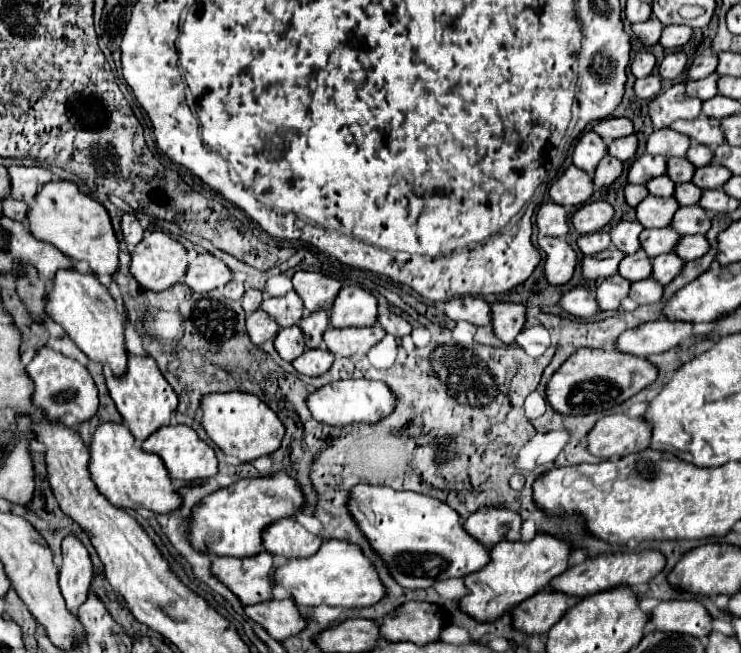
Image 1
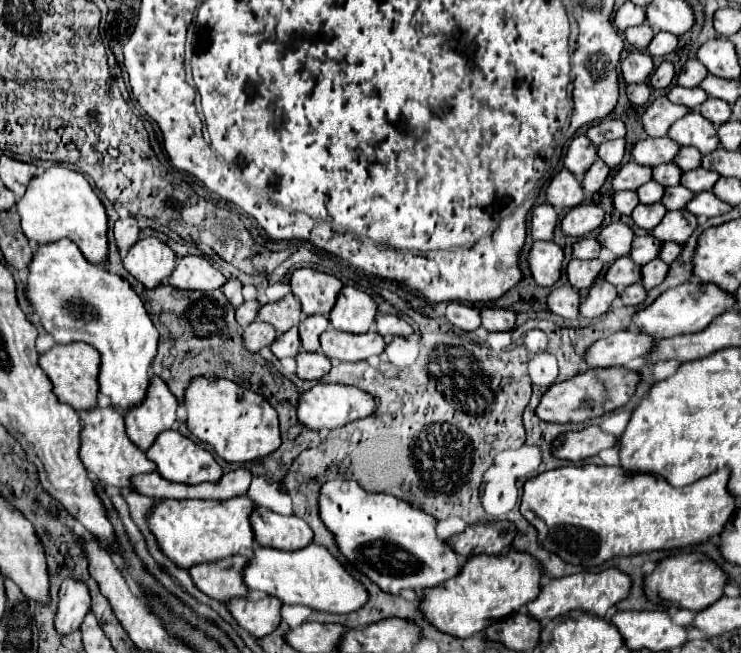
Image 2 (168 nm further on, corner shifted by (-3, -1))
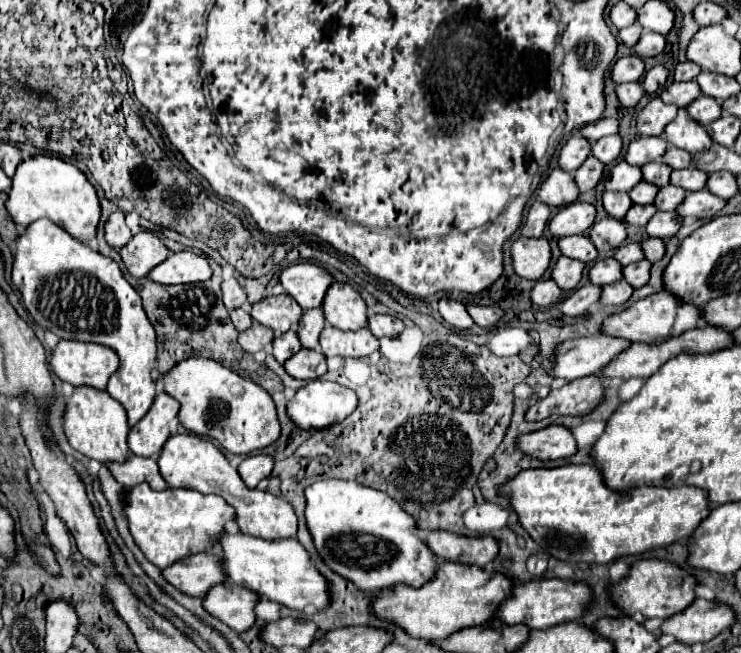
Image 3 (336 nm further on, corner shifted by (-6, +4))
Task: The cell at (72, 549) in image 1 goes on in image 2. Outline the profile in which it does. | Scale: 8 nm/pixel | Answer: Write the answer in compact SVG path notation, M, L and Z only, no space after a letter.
M69 575L61 583L61 591L59 591L59 609L55 617L57 631L71 633L79 629L79 625L83 623L83 617L89 611L89 605L91 605L89 587L81 579L75 579Z

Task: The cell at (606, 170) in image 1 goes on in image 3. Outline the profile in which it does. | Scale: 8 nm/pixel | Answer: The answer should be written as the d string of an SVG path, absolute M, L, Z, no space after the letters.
M588 156L586 162L574 172L574 180L576 180L578 190L580 190L580 192L592 190L592 188L600 182L602 172L604 172L604 164L602 164L602 162L596 162L596 158Z

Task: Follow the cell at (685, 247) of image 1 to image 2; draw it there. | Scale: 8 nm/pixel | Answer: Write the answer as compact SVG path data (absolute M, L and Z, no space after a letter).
M669 241L669 243L663 243L659 257L661 257L665 263L673 263L681 253L683 253L683 245Z

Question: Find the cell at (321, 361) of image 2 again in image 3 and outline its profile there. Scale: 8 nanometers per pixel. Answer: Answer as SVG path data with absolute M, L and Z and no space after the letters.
M302 348L286 364L286 372L298 380L316 380L326 374L326 356L316 350Z

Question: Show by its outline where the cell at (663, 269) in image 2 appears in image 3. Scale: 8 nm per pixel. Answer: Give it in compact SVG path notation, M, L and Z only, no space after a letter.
M644 260L634 262L632 266L622 268L622 276L632 288L640 288L640 286L644 286L644 282L648 282L648 266L652 266L652 264L648 264Z

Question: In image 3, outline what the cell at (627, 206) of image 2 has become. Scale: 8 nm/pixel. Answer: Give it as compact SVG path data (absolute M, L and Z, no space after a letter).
M604 192L602 194L602 206L604 206L604 210L606 210L608 216L622 220L624 214L628 212L628 208L632 206L632 202L630 202L630 198L628 198L626 192L620 192L620 194L616 194L616 192Z

